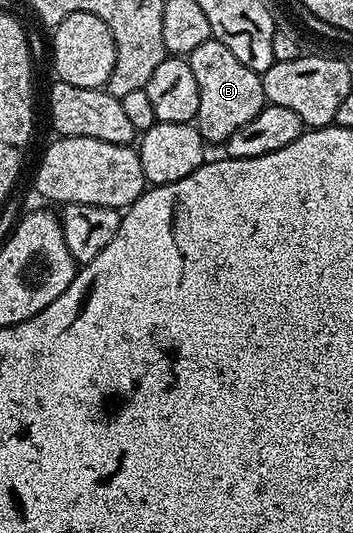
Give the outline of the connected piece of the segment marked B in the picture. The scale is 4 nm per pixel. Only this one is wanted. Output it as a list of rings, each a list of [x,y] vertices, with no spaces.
[[[214,39],[201,43],[197,51],[189,54],[189,60],[199,92],[199,106],[194,124],[204,142],[226,143],[233,131],[245,127],[245,123],[249,123],[253,115],[262,111],[265,104],[262,76],[245,67],[245,63],[241,63],[241,59],[237,59],[237,55],[233,55],[233,51],[225,47],[225,43]]]

